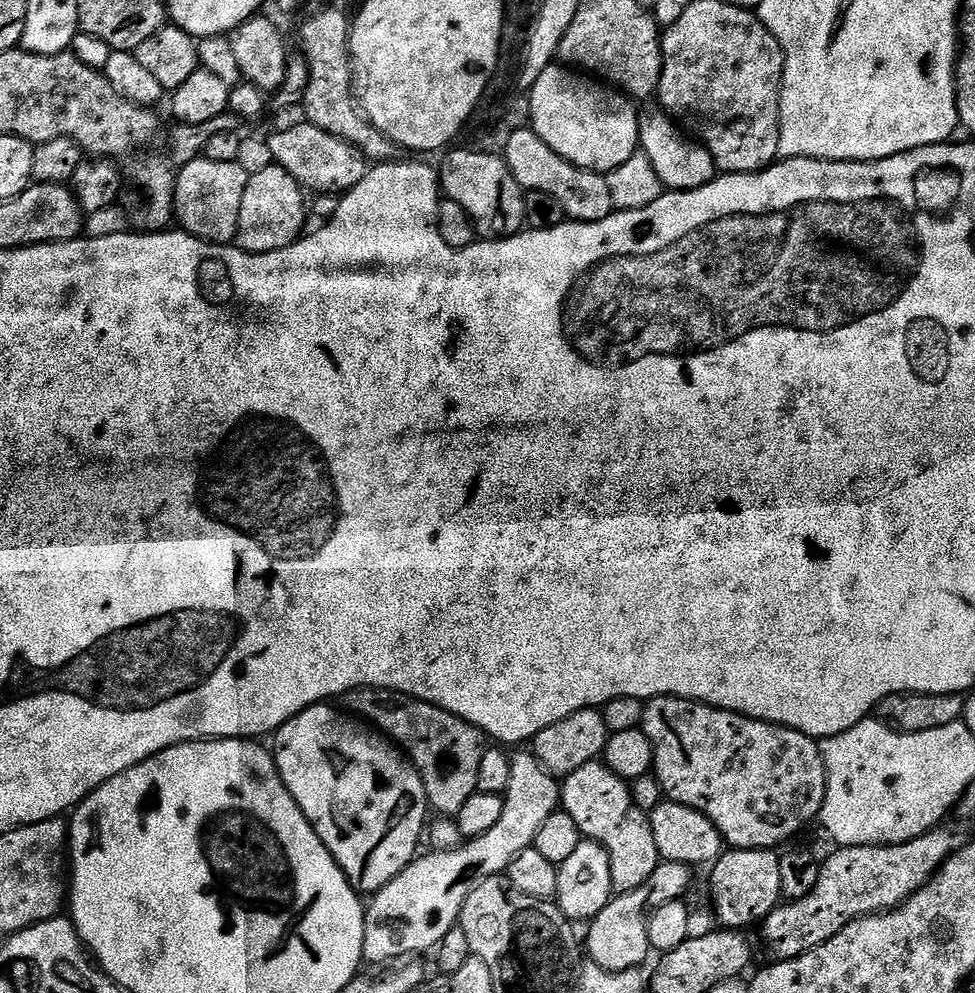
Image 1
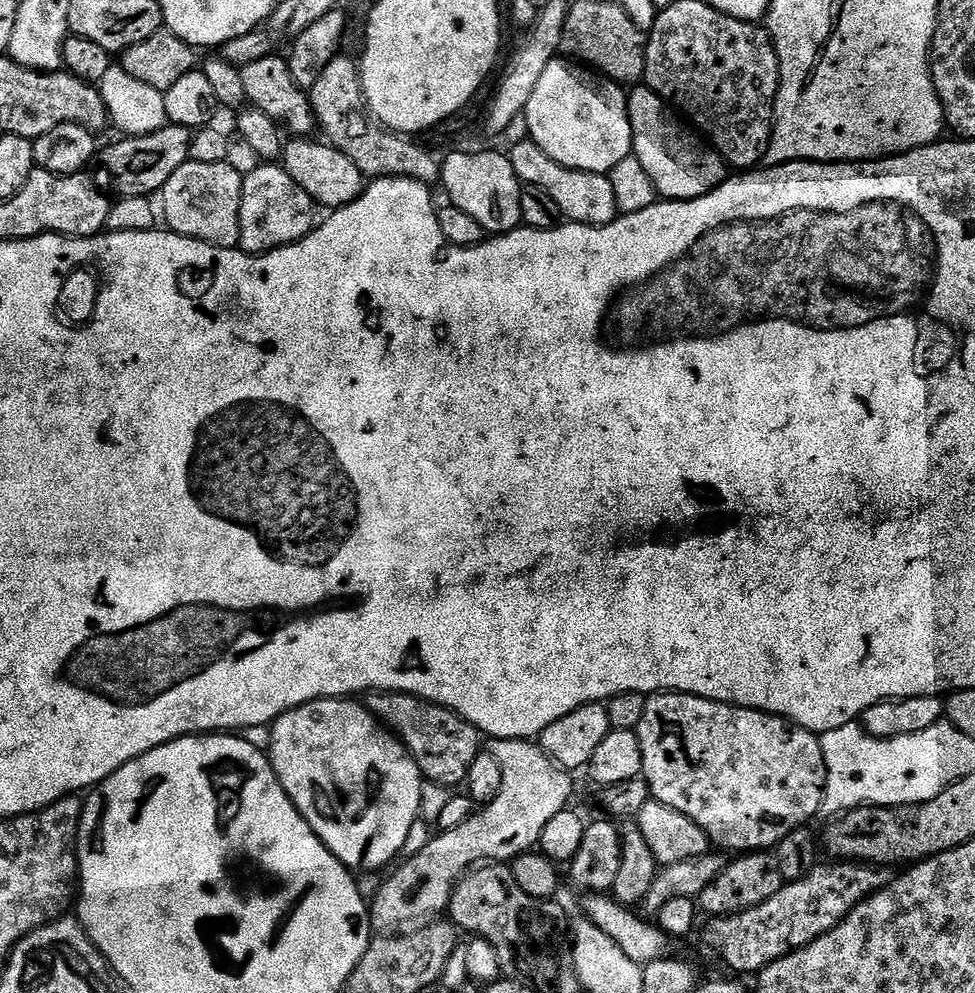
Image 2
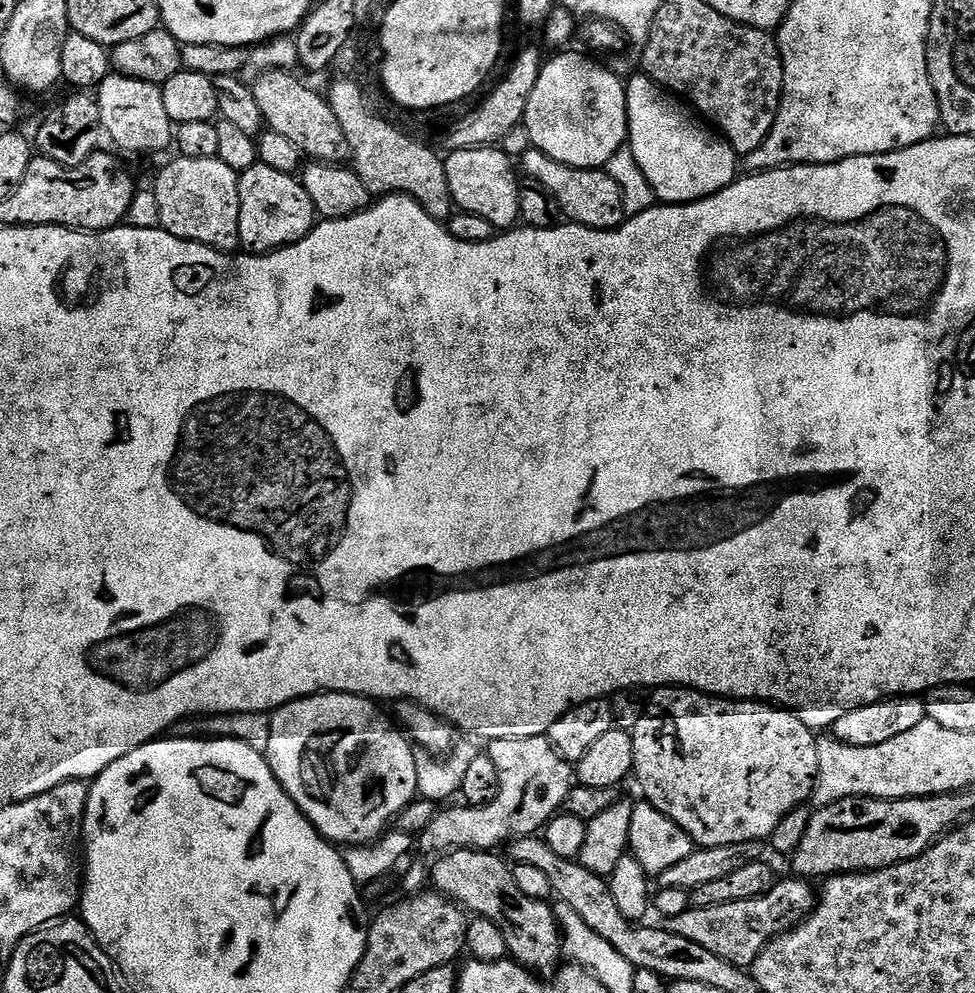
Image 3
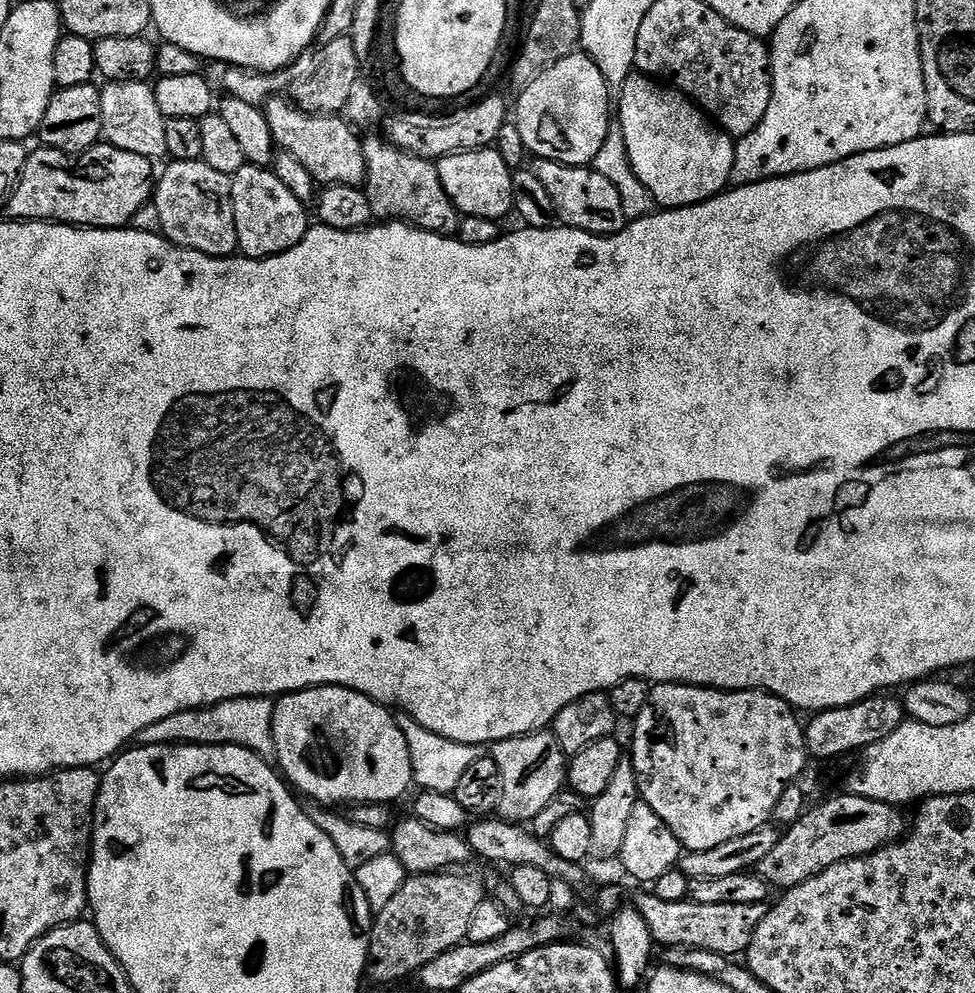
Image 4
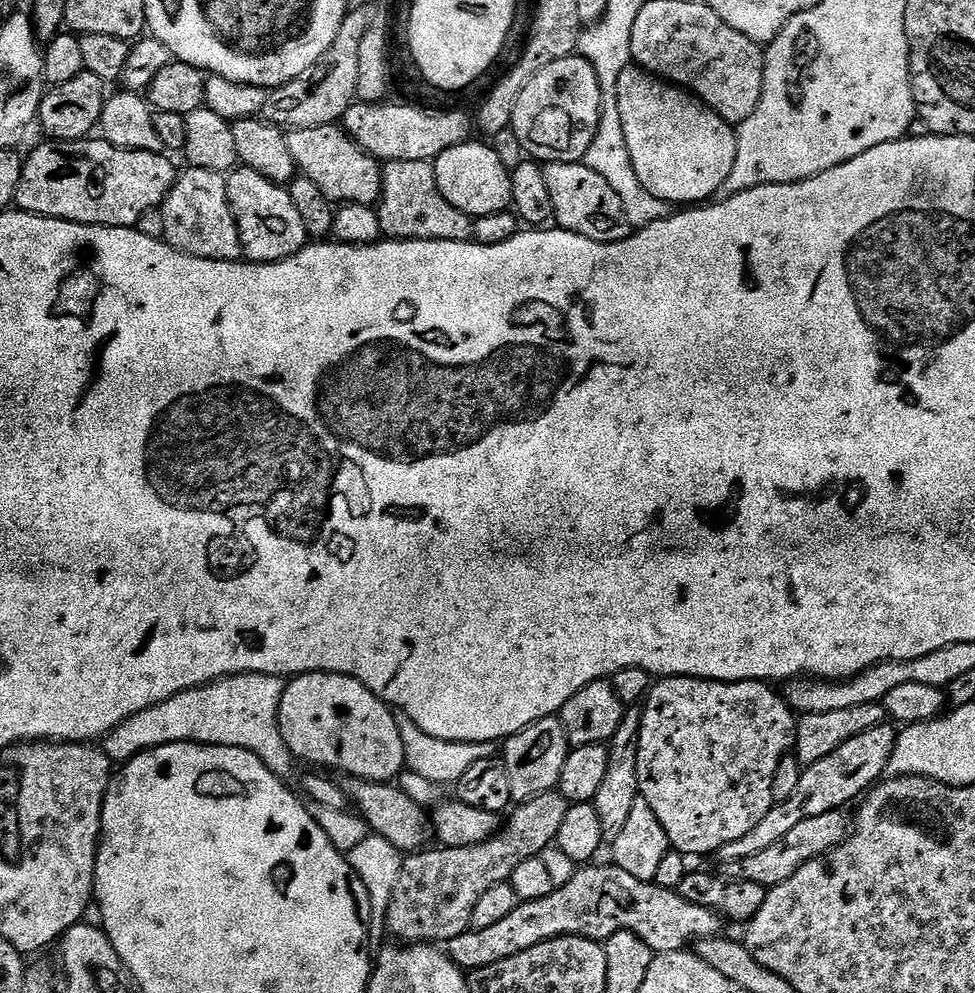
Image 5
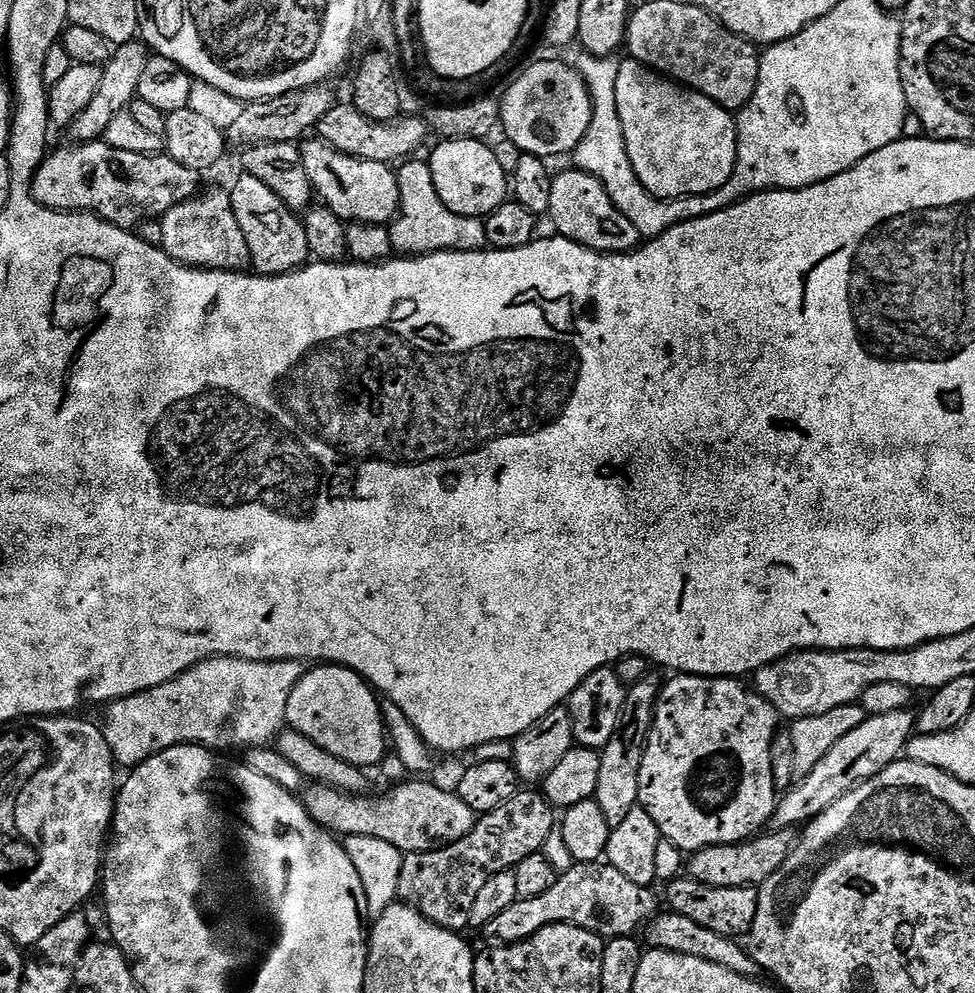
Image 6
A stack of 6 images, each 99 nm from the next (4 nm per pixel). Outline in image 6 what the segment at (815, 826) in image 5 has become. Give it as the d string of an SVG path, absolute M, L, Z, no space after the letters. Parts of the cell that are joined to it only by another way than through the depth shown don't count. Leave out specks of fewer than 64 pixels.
M782 828L765 831L738 844L710 846L701 852L691 853L686 864L686 872L691 879L702 882L706 886L756 888L764 884L766 878L770 878L770 874L774 874L774 870L782 866L782 862L786 862L797 839L797 833L793 829Z

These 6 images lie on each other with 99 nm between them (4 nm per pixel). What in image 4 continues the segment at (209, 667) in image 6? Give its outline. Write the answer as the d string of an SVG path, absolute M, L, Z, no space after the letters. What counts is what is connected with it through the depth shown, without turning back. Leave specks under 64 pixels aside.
M247 696L223 700L211 708L198 708L190 712L179 712L146 730L142 730L138 740L145 744L233 744L245 748L265 758L276 751L272 719L275 703L267 696Z

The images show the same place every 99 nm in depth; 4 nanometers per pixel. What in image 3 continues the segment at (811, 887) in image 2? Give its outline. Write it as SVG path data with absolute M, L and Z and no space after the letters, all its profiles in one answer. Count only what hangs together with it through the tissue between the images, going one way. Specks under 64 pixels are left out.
M777 879L766 895L746 902L730 902L705 908L689 906L682 914L671 917L666 927L668 931L680 935L681 938L687 938L697 946L706 946L706 950L718 954L718 958L726 958L726 962L734 966L751 969L758 954L762 954L762 950L770 941L792 928L797 928L816 908L817 889L812 889L807 879L791 879Z

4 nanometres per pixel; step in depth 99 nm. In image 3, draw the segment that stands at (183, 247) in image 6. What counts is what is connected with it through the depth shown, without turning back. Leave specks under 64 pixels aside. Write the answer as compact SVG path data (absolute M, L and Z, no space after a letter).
M175 158L156 176L154 191L158 198L160 227L174 238L205 244L220 252L235 253L240 248L240 177L233 168L226 166L219 158Z

